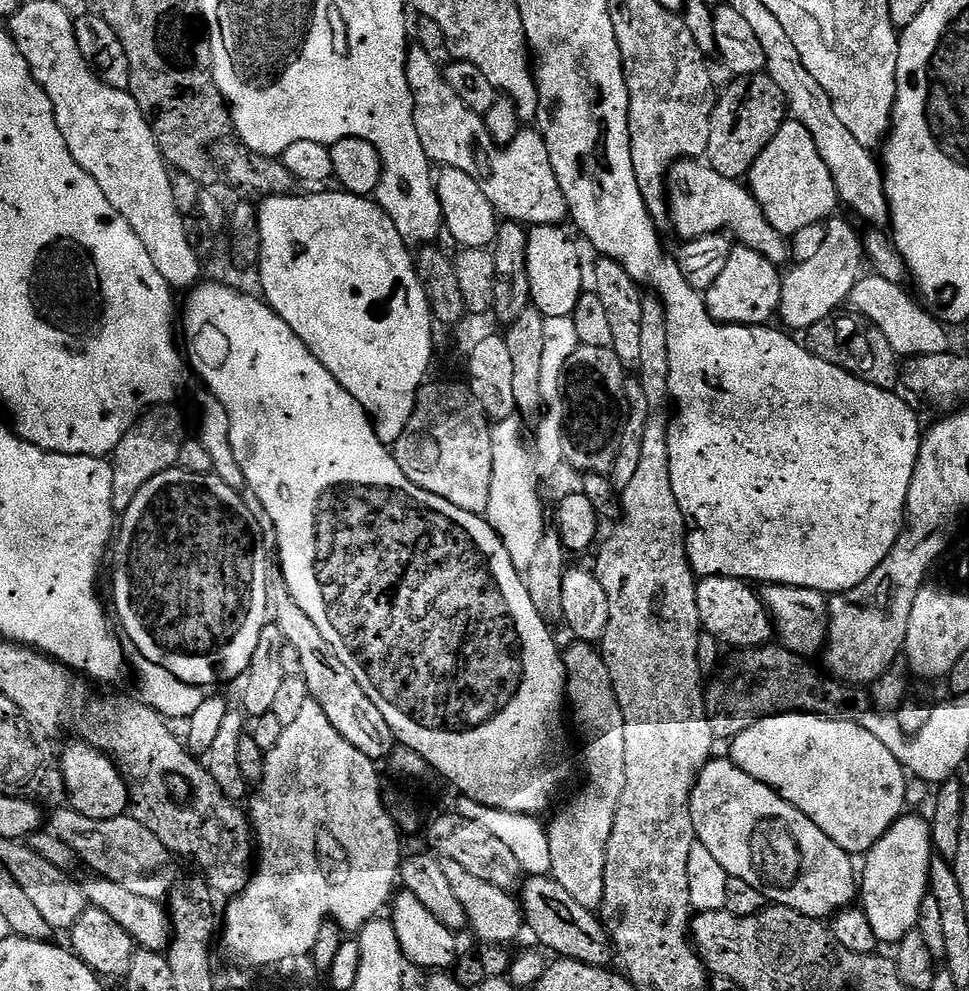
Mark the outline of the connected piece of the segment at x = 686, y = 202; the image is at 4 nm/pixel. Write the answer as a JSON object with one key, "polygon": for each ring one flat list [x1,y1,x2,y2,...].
{"polygon":[[703,159,681,160,675,168,670,169,668,172,668,203,670,228,681,236,681,241,697,240,706,234,723,232,731,234,743,247,758,250,758,254,762,254,770,263,777,266,787,265,793,259,789,237,778,234,778,230,774,230,774,226,768,224,762,206,752,197,747,187,740,180,722,178,722,174,718,174,718,170,714,170,711,164]]}

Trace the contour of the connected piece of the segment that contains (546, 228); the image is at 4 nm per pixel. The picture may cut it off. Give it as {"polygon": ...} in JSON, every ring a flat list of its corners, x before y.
{"polygon":[[538,224,528,228,530,304,548,318,571,316,574,306,578,306,578,298,586,291,586,268,580,265,580,252,564,230,554,224]]}

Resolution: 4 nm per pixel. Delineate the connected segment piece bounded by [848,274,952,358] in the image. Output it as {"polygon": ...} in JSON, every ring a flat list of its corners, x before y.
{"polygon":[[875,274,861,277,849,296,849,303,858,314,882,331,895,354,900,358,940,354,951,351,947,327,905,291,903,285,889,282]]}

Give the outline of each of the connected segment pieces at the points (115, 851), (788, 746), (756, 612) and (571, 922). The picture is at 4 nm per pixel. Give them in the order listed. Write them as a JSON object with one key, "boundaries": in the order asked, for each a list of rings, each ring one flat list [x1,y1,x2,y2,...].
{"boundaries":[[[63,806,50,816,50,830,81,861,85,860,95,875,104,877,110,882,118,882,118,886,126,886,126,890,134,894,142,894,142,898,163,901,178,883,176,877,177,857,172,855,142,822,135,820,131,814,118,818,86,818,86,814,78,814,70,806]],[[787,712,781,716,767,716,754,722,754,726,742,730,742,734,735,736,730,742,730,748,732,748,732,753,730,753,732,763,737,764,746,774,750,774,750,778,758,778,758,782,770,786,770,790,774,790,783,800,790,802,790,806,802,810,802,814,806,814,806,818,810,818,810,822,814,822,814,826,818,826,822,834,829,836,834,843,842,846,842,850,846,850,849,854,857,854,856,852,867,854,888,833,893,822,905,811,904,799,908,796,909,780,906,769,898,762,898,758,894,758,894,754,890,754,890,750,886,750,886,746,882,746,882,742,878,742,878,738,874,738,874,734,870,734,870,730,866,730,857,721,828,720,824,716,808,716,805,712]],[[705,576,696,585,696,597,698,598,698,614,700,615,701,629,707,635,719,640,721,645,729,649,739,650,741,648,760,648,769,643,774,636,774,625,768,608,764,605,761,593,756,592,751,583,742,580,732,580,729,576]],[[528,876,518,892,518,903,527,931,536,935,541,949,566,960,592,964,595,968,608,968,614,960,614,945,599,915,586,906,578,906,558,882,547,876]]]}

